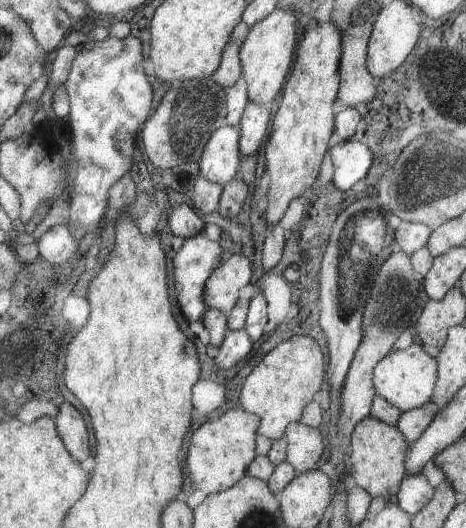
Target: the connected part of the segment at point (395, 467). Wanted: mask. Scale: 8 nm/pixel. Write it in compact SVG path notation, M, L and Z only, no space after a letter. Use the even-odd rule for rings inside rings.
M375 396L371 416L361 420L357 428L353 428L353 452L351 452L351 486L365 490L371 500L379 496L395 496L401 488L405 472L405 458L409 452L409 442L403 432L395 426L401 416L401 410L391 406L385 398Z

